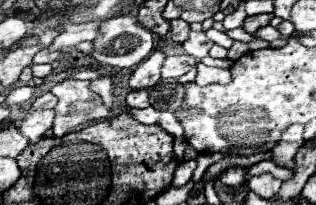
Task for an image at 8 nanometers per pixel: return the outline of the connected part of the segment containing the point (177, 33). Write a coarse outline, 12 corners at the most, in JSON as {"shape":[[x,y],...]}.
{"shape":[[185,21],[171,23],[171,39],[185,43],[191,31]]}

